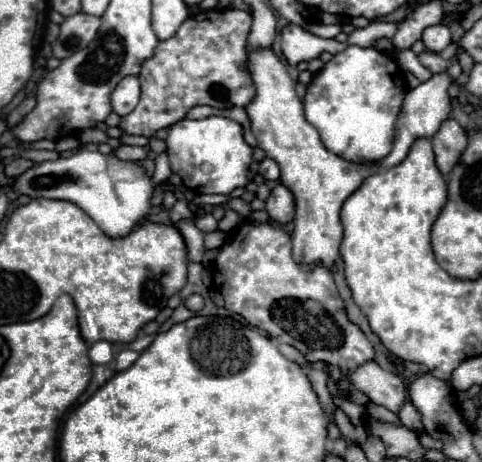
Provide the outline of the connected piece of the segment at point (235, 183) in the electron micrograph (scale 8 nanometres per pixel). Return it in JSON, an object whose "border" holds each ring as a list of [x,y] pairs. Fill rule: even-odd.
{"border":[[[210,116],[176,122],[166,138],[166,154],[174,174],[178,174],[190,190],[198,190],[198,194],[230,194],[248,182],[252,148],[242,138],[242,126],[230,118]]]}

